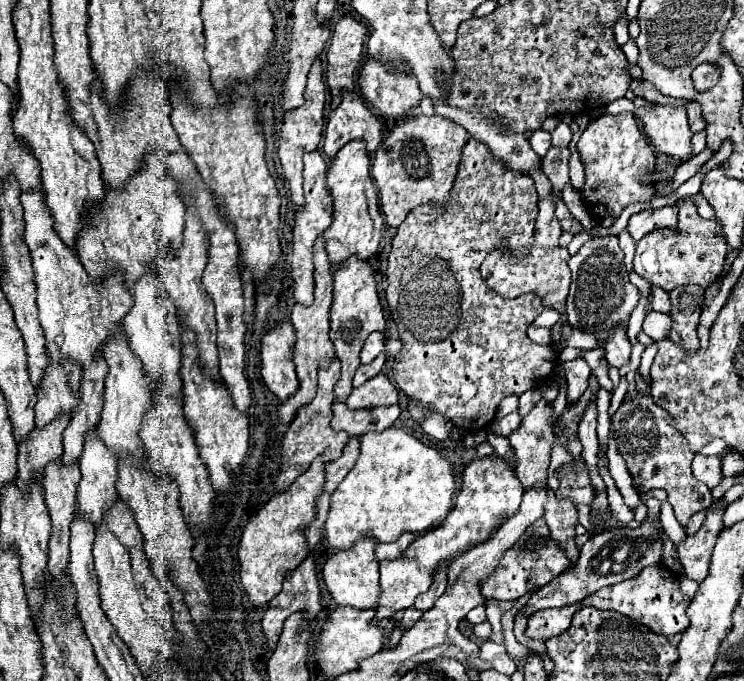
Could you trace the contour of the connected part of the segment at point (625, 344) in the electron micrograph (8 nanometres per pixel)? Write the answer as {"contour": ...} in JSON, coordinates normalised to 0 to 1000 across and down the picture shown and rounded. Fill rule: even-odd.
{"contour":[[[824,479],[824,485],[819,485],[816,499],[813,499],[813,520],[816,520],[816,532],[819,537],[835,540],[845,532],[845,520],[848,520],[848,508],[843,499],[843,479]]]}

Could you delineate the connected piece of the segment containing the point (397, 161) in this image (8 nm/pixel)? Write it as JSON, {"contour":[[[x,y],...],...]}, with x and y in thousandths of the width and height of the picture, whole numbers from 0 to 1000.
{"contour":[[[555,167],[526,188],[523,200],[507,217],[499,244],[499,258],[509,279],[512,308],[523,332],[534,335],[555,302],[577,294],[598,297],[598,291],[603,291],[603,279],[609,276],[609,261],[620,238],[620,223],[628,209],[630,194],[590,167]]]}

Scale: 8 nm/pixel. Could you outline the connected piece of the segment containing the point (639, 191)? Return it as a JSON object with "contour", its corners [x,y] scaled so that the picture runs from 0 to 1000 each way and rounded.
{"contour":[[[810,167],[808,173],[792,179],[789,191],[776,209],[776,220],[781,226],[789,261],[781,294],[797,320],[832,317],[840,302],[851,297],[872,297],[878,291],[880,273],[867,273],[862,267],[862,258],[880,253],[880,223],[864,200],[853,167]]]}

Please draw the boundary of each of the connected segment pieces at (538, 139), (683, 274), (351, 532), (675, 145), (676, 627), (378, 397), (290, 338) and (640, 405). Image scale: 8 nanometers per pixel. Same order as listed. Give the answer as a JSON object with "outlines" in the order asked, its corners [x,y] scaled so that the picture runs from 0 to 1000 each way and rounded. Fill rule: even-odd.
{"outlines":[[[[722,191],[722,194],[716,194],[711,211],[714,211],[714,217],[730,232],[730,229],[735,226],[735,220],[741,217],[741,197],[733,194],[733,191]]],[[[926,291],[910,297],[910,305],[913,305],[913,335],[910,338],[891,335],[864,347],[856,355],[851,379],[853,399],[862,408],[872,411],[878,420],[886,420],[897,429],[905,426],[907,420],[918,420],[926,414],[953,420],[969,402],[977,373],[977,361],[972,349],[964,344],[966,332],[961,323],[945,323]]],[[[523,628],[517,634],[496,634],[485,640],[483,673],[464,705],[445,725],[445,749],[437,767],[437,793],[445,805],[464,808],[474,802],[480,790],[504,790],[507,796],[531,796],[542,781],[569,784],[587,775],[603,749],[609,746],[612,705],[606,681],[582,658],[571,655],[539,628]]],[[[888,156],[862,159],[853,164],[864,179],[864,191],[880,220],[921,235],[929,223],[929,188],[923,179],[923,162],[918,156]]],[[[891,828],[867,831],[862,837],[862,843],[856,843],[853,849],[845,849],[845,852],[824,858],[824,860],[813,860],[813,863],[797,869],[794,875],[784,878],[778,890],[797,890],[802,896],[827,896],[864,919],[872,919],[872,925],[878,925],[880,931],[891,931],[891,934],[910,931],[926,919],[923,884],[918,881],[918,872],[913,869],[910,849]]],[[[509,549],[499,555],[493,564],[474,570],[464,593],[472,602],[488,602],[488,599],[501,599],[501,596],[526,596],[531,590],[534,590],[534,570],[523,561],[520,552]]],[[[391,476],[362,485],[351,499],[351,555],[375,587],[397,579],[402,567],[394,537],[394,508],[397,485]]],[[[843,549],[843,558],[845,558],[843,584],[824,611],[824,628],[827,628],[827,646],[832,652],[832,667],[840,673],[849,699],[858,698],[859,690],[867,717],[872,717],[872,720],[891,717],[897,722],[899,740],[905,743],[910,767],[918,775],[923,775],[926,761],[934,752],[956,743],[956,737],[958,737],[956,722],[945,708],[940,708],[929,696],[929,678],[931,678],[934,667],[929,664],[921,643],[910,631],[905,631],[905,626],[899,620],[899,608],[894,608],[894,602],[886,602],[886,596],[880,590],[875,590],[878,587],[875,581],[864,581],[853,573],[853,549]],[[845,640],[856,640],[856,646],[859,646],[856,667],[845,659]]]]}

